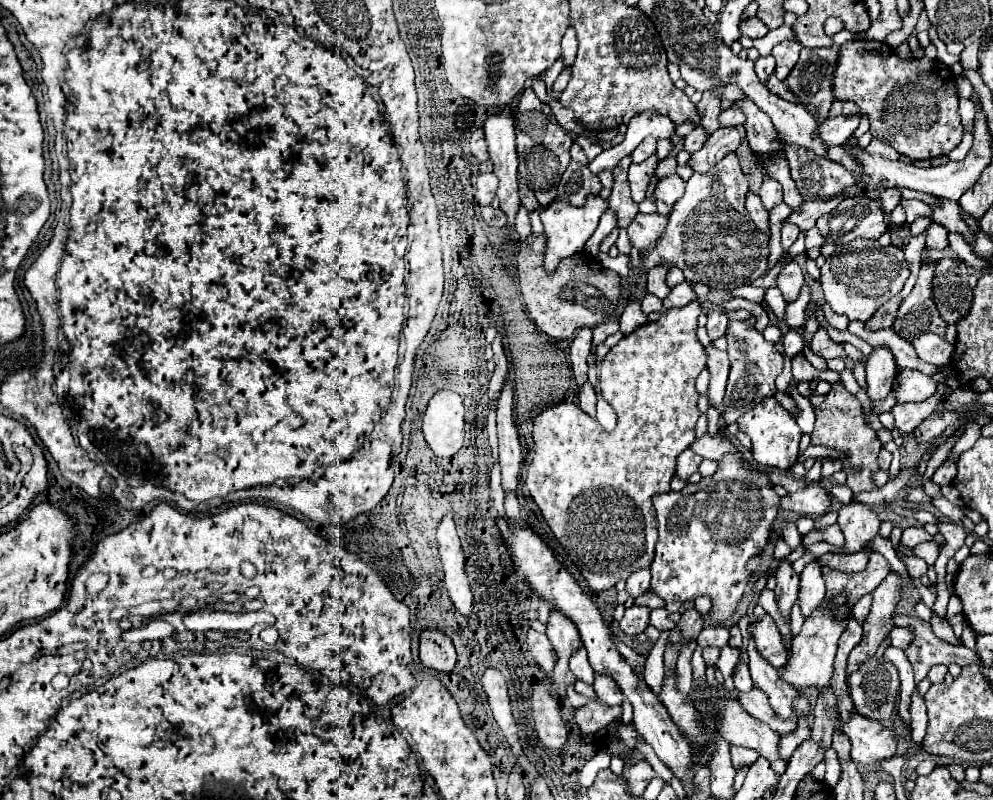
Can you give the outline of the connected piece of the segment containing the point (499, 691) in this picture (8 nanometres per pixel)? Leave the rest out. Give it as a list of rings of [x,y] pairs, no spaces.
[[[488,668],[481,678],[481,683],[487,695],[489,706],[491,706],[491,712],[495,716],[495,722],[503,730],[505,738],[509,742],[519,740],[517,724],[513,722],[513,714],[511,714],[511,700],[509,700],[509,692],[507,692],[507,682],[505,682],[501,670]]]

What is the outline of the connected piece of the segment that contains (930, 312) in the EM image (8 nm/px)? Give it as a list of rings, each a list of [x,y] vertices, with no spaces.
[[[937,260],[923,262],[915,288],[897,310],[893,330],[907,342],[913,342],[925,332],[933,332],[941,338],[945,336],[945,322],[941,320],[941,314],[933,300],[933,276],[937,264]]]

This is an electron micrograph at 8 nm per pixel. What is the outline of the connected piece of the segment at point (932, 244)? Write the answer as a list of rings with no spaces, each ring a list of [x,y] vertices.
[[[931,224],[927,228],[927,248],[931,250],[943,250],[949,246],[949,232],[945,232],[945,228],[941,228],[941,224]]]

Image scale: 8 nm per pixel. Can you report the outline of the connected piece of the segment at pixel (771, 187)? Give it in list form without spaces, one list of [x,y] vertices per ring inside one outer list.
[[[765,176],[763,184],[761,184],[761,190],[759,190],[759,198],[763,200],[763,206],[765,206],[767,210],[773,210],[777,204],[783,202],[781,184],[777,184],[777,180]]]

